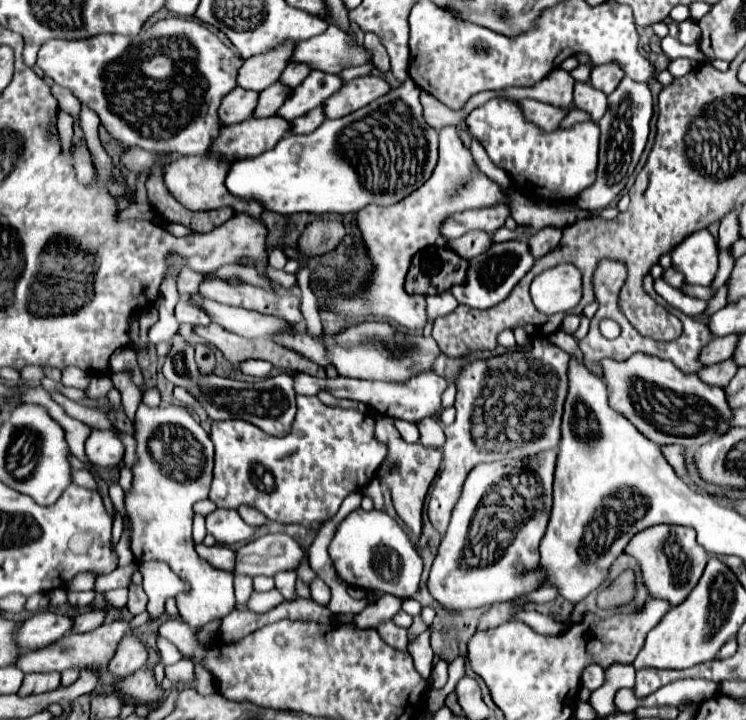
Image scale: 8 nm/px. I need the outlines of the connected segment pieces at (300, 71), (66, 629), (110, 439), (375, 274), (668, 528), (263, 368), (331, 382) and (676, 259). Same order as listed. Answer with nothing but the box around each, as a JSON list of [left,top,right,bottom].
[[281,63,311,87],[17,611,75,651],[85,429,123,465],[309,125,507,333],[625,525,709,607],[241,361,273,377],[295,369,447,423],[671,229,717,285]]

